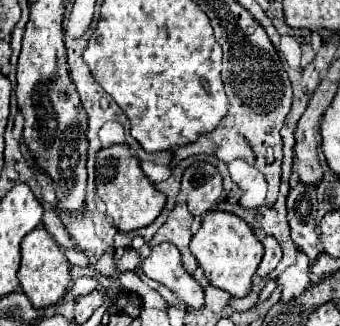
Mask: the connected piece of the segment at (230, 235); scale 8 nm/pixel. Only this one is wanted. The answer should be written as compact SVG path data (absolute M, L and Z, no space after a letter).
M210 211L204 217L200 231L190 241L190 251L196 257L198 265L204 269L204 275L210 285L228 291L232 297L244 297L250 293L252 277L264 255L264 247L254 237L248 223L224 211Z

